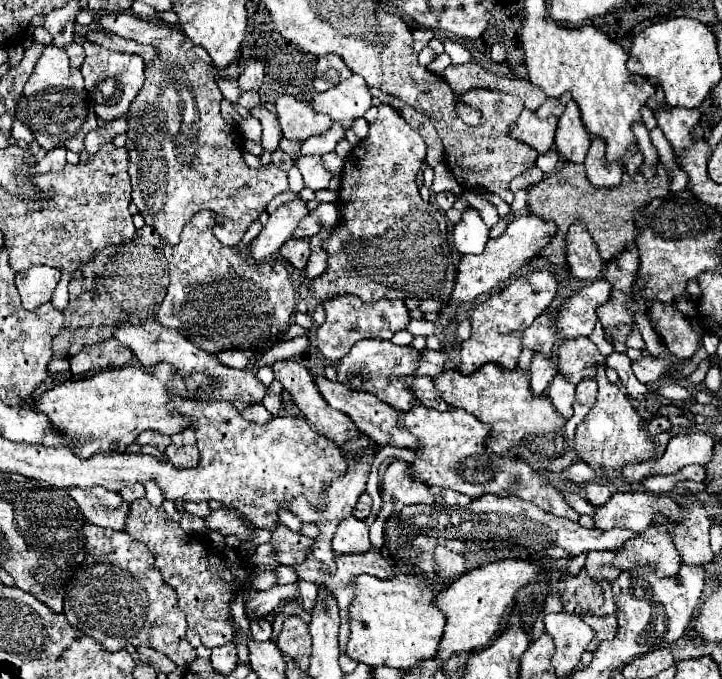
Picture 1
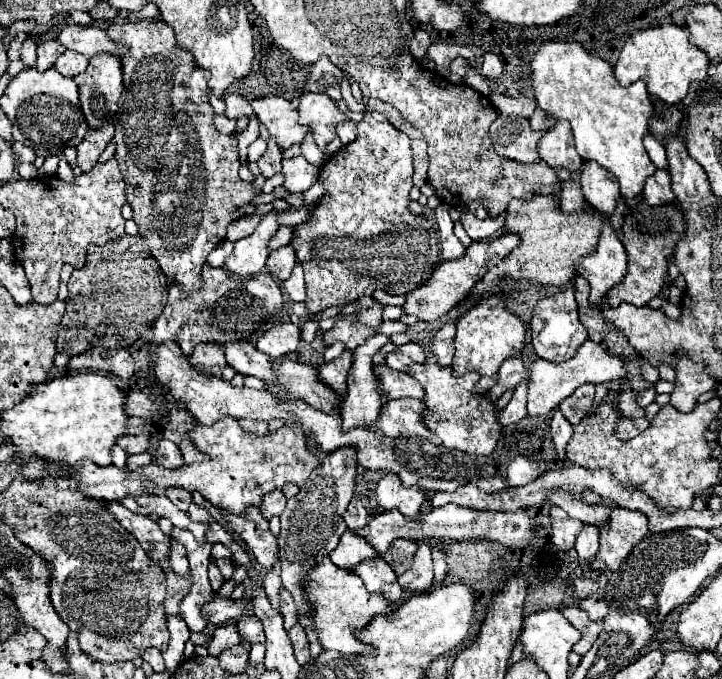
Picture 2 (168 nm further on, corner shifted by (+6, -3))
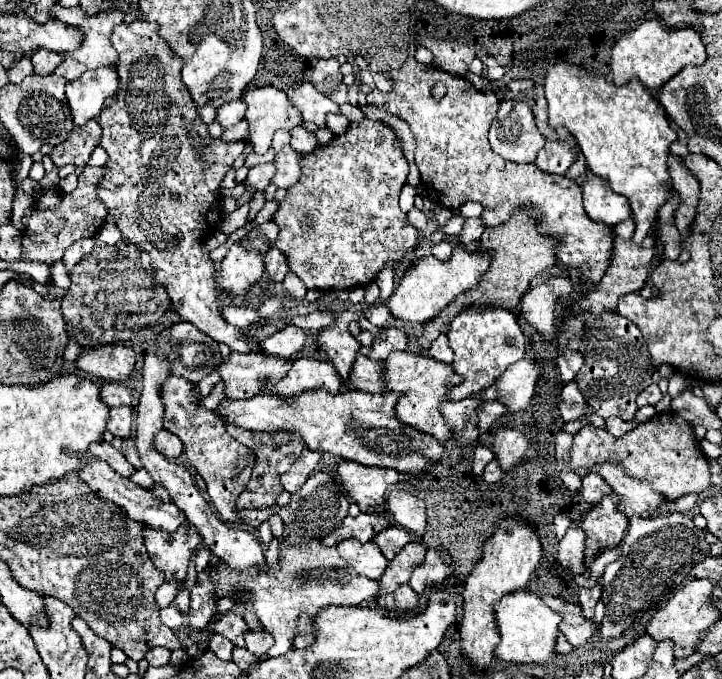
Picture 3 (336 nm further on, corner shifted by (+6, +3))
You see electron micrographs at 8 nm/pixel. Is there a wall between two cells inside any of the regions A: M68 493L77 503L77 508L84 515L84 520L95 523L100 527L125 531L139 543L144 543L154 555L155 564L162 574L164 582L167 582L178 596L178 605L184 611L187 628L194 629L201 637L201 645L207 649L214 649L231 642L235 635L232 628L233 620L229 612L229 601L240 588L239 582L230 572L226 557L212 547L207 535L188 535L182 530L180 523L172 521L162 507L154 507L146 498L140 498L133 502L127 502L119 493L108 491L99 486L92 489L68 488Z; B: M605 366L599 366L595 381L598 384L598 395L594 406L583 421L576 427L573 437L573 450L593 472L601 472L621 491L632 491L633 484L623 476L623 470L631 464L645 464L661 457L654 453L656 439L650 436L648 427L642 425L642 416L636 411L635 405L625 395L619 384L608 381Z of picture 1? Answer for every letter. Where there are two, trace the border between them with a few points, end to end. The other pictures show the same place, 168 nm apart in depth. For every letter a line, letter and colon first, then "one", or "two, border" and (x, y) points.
A: two, border (131, 502), (130, 512), (125, 521), (125, 530)
B: one

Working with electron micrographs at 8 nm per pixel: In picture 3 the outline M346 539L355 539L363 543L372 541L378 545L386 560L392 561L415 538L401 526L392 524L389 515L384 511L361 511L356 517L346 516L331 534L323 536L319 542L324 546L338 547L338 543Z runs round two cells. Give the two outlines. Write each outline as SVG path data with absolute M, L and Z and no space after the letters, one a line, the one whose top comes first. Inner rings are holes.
M360 512L358 516L346 516L344 521L338 523L331 534L323 536L319 542L328 547L338 547L338 543L346 539L355 539L359 542L369 542L374 539L380 530L390 526L392 521L386 512L368 513Z
M391 524L380 530L380 533L374 536L374 539L371 541L378 545L386 560L392 561L414 539L414 536L409 531L401 528L399 525Z

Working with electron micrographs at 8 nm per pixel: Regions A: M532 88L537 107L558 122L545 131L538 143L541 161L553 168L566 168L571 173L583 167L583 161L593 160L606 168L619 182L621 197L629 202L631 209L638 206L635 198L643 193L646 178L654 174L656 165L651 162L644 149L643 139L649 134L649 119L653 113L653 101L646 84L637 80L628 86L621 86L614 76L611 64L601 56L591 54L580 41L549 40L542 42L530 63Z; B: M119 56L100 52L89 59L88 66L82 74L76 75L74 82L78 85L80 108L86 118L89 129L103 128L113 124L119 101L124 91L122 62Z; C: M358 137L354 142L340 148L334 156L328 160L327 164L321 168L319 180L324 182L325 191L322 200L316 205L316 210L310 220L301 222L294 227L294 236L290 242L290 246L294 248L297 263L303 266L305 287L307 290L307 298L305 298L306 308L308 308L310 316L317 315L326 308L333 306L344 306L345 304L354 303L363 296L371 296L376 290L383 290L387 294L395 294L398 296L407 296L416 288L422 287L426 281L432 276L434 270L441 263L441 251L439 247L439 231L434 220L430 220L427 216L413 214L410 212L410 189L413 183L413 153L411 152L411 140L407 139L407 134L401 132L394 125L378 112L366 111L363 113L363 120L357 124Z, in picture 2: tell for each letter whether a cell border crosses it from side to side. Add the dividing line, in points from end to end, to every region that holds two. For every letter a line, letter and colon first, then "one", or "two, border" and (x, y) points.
A: two, border (557, 120), (563, 118), (569, 124), (575, 150), (583, 160)
B: one
C: one

